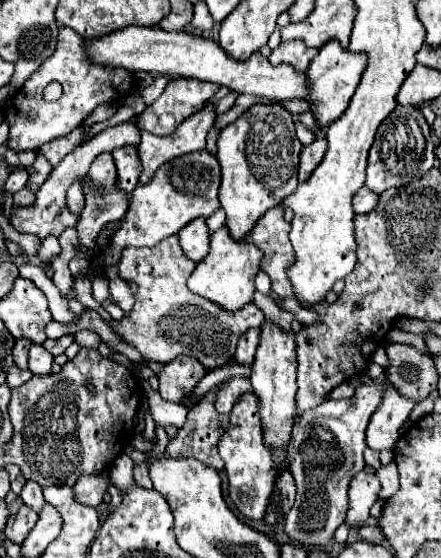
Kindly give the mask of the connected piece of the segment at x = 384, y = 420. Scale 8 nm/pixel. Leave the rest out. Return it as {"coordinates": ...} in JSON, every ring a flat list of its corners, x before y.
{"coordinates":[[392,384,386,386,386,394,382,398,382,404,370,418,368,430,366,430,366,444,368,448,382,452,392,450,400,438,400,428,408,420,410,410,416,404,408,398,402,398]]}

